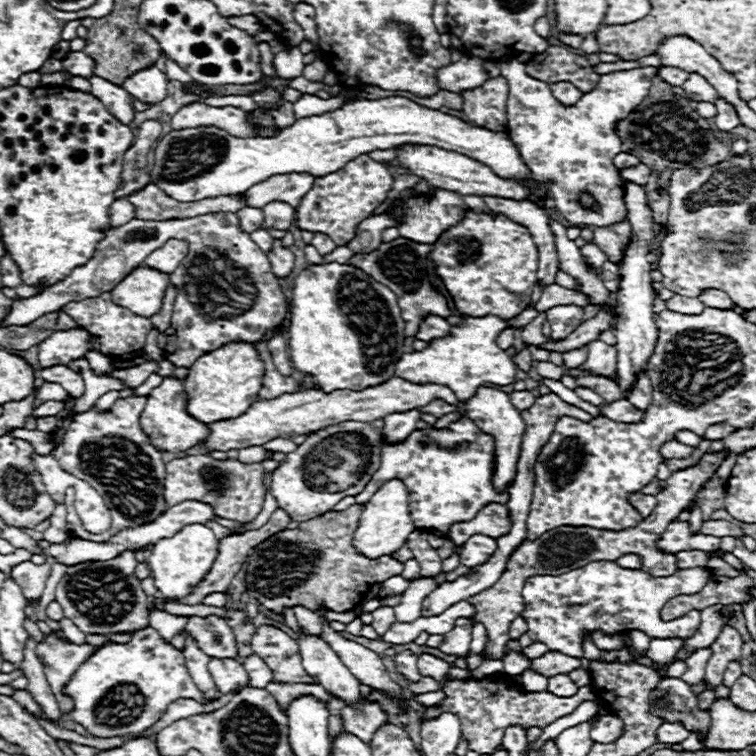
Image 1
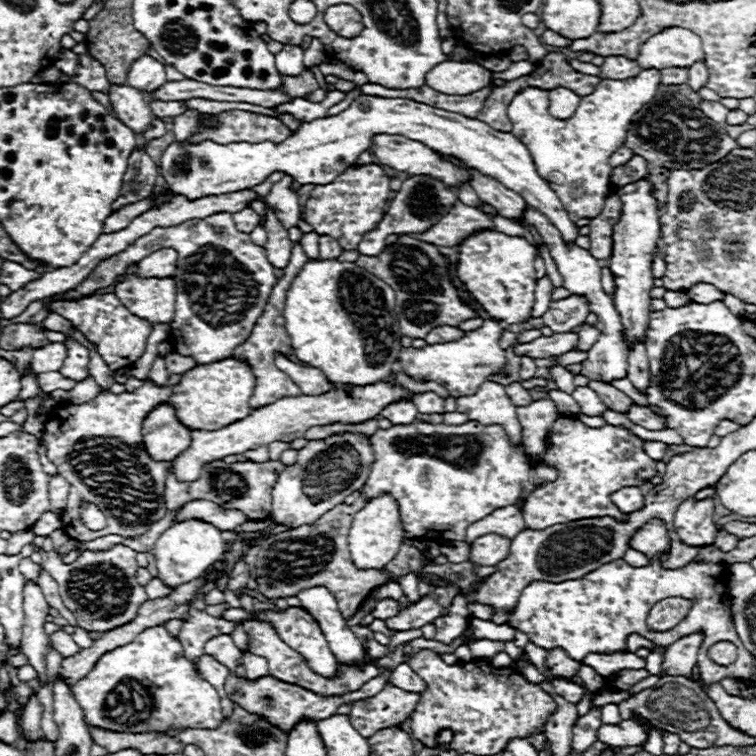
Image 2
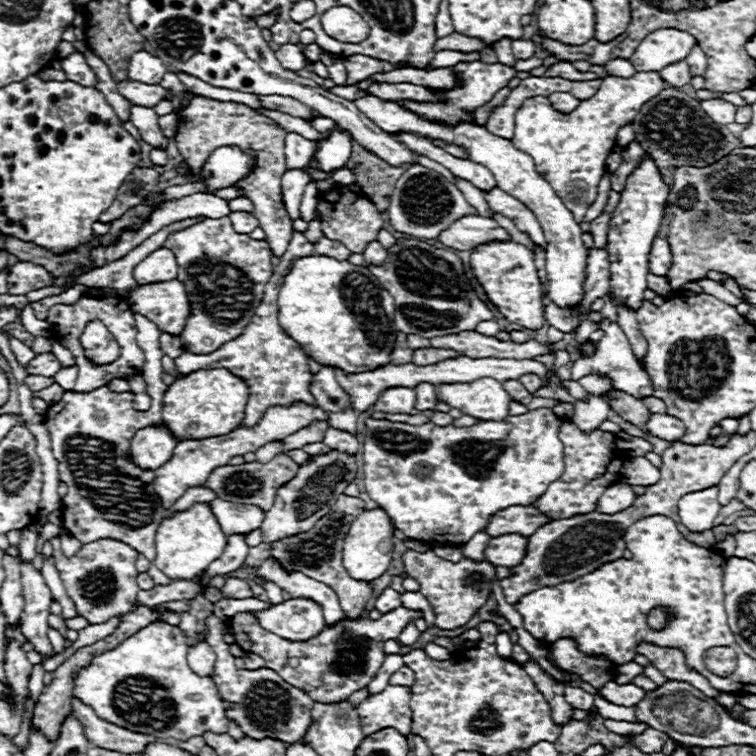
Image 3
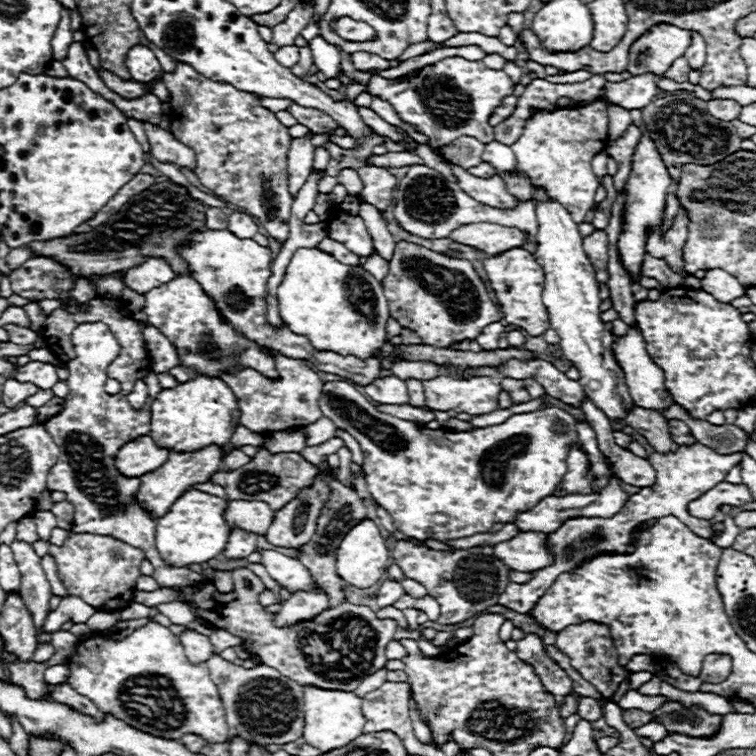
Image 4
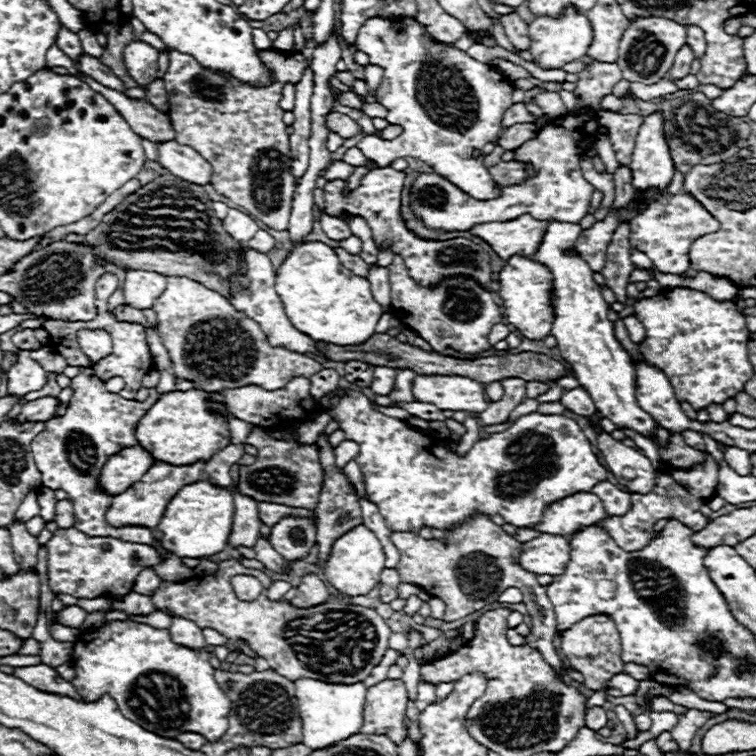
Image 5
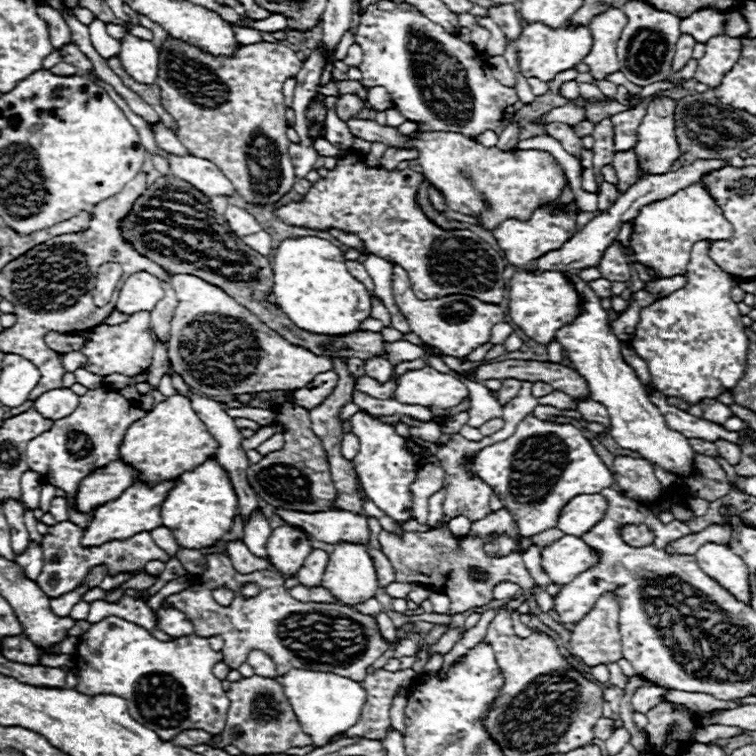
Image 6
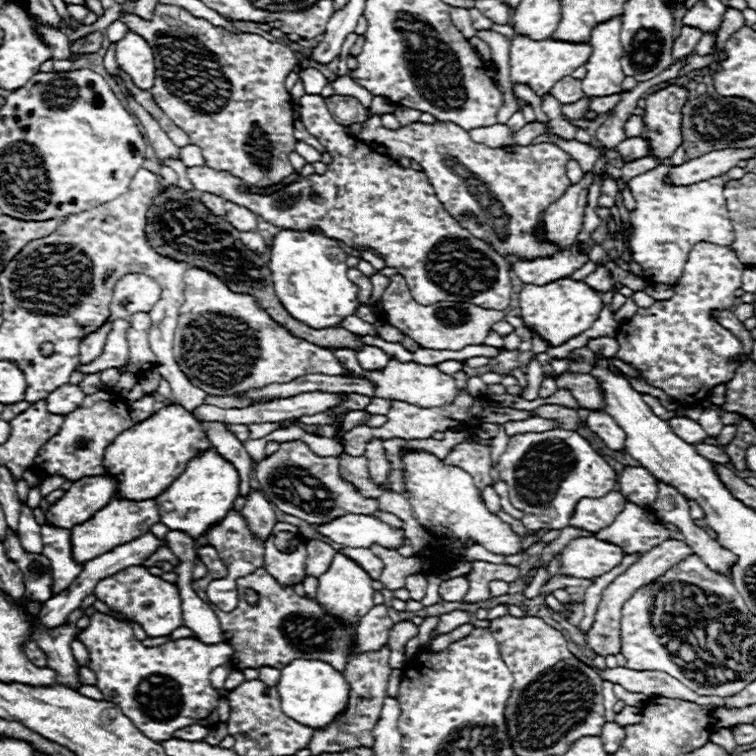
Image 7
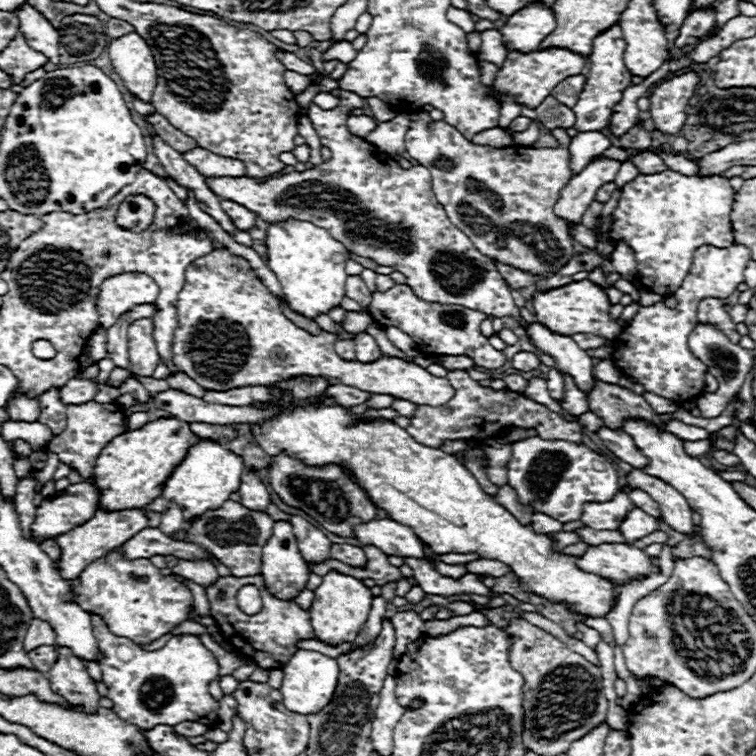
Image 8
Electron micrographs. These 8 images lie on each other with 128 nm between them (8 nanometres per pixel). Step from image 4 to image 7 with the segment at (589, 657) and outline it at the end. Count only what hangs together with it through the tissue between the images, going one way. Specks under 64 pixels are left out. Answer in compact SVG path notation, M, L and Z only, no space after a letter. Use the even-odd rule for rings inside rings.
M666 540L660 546L652 548L650 552L646 552L638 562L634 562L624 574L620 574L604 592L602 592L602 600L598 604L596 610L596 622L592 626L592 630L586 634L586 644L590 646L592 652L608 656L608 654L618 654L620 652L620 610L622 604L642 586L648 586L650 582L656 582L658 576L662 576L666 570L670 570L670 566L678 564L680 560L688 558L692 554L690 546L686 546L682 540Z

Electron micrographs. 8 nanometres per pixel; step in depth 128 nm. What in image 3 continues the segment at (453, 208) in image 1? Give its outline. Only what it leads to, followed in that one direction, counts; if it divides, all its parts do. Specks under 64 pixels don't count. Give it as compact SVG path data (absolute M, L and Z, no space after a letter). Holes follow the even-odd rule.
M464 216L444 230L438 240L454 250L474 250L484 242L508 242L510 234L492 218Z

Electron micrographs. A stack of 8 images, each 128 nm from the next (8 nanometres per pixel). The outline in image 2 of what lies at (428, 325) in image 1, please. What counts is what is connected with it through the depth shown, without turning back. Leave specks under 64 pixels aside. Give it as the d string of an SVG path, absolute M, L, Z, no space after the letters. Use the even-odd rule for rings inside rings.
M438 326L434 328L424 340L428 344L438 344L438 342L452 342L452 340L460 340L466 332L460 328L452 328L452 326Z

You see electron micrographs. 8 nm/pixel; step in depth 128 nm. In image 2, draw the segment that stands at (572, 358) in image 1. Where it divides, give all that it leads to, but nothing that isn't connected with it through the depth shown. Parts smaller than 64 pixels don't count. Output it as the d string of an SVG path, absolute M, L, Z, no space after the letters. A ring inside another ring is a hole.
M584 324L580 330L580 342L578 342L578 350L590 350L590 346L596 342L598 338L598 328L596 326L588 326Z

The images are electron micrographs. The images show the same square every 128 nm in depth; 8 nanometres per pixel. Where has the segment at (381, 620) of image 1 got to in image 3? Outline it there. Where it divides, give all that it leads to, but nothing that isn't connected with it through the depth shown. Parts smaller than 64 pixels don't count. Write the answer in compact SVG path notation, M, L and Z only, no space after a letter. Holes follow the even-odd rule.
M388 586L388 588L384 588L382 594L378 596L378 600L376 600L376 610L380 610L382 614L386 614L386 612L394 610L394 606L402 606L400 594Z

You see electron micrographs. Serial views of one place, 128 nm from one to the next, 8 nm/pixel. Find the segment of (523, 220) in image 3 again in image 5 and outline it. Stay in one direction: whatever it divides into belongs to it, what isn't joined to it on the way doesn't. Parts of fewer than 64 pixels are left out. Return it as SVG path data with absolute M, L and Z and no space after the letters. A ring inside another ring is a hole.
M374 16L366 20L358 30L358 50L368 54L370 64L384 68L384 78L376 98L384 108L388 108L388 112L392 114L392 122L404 122L398 124L404 128L404 132L394 140L360 140L356 148L360 148L364 156L374 160L380 168L390 166L390 162L396 158L418 158L472 198L496 198L500 192L494 190L494 182L482 164L484 156L474 158L474 150L482 150L486 142L494 142L496 134L502 130L502 116L506 108L512 106L510 80L504 74L496 72L490 64L478 62L466 52L434 40L432 34L428 34L424 26L412 18L392 20L386 16Z

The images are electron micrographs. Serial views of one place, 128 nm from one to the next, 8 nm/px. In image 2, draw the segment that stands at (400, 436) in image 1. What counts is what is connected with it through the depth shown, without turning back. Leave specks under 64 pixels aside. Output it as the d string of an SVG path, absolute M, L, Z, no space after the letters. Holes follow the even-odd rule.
M408 398L392 402L380 412L380 416L388 418L392 424L410 424L416 420L416 414L418 414L418 410L412 404L412 400L408 400Z

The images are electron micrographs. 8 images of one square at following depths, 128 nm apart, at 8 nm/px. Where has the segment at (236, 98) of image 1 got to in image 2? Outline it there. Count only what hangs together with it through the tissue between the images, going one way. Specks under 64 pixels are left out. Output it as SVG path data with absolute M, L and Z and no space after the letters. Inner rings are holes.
M332 90L319 103L310 102L304 98L294 98L294 100L280 104L272 109L278 113L290 113L301 122L311 122L315 119L325 117L328 109L334 106L334 104L338 104L340 100L344 100L344 98L346 98L346 92ZM150 100L148 101L154 115L158 118L163 117L174 117L187 110L186 104L179 101L161 101L161 100Z

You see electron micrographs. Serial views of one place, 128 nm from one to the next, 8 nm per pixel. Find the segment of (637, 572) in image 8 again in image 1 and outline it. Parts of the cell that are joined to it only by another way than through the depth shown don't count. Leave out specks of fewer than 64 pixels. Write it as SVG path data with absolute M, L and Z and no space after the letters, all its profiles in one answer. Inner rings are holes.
M476 534L474 538L470 538L470 542L466 542L462 546L460 552L460 564L468 566L468 568L476 568L484 562L488 562L488 558L496 552L496 540L484 534Z

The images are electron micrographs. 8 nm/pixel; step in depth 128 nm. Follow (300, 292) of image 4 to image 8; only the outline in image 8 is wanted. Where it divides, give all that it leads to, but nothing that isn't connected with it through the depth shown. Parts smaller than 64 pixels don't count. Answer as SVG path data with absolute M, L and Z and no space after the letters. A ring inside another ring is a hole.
M288 218L286 222L274 222L266 230L266 248L266 264L276 274L282 292L290 302L290 308L298 314L306 318L314 318L320 312L328 314L328 310L338 306L340 300L346 296L344 266L350 260L350 252L320 226L294 218Z

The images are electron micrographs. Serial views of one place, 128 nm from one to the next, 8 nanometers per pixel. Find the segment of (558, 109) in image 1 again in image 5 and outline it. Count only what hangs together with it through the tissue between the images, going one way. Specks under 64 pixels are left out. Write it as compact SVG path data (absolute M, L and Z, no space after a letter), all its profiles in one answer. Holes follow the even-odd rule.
M568 114L556 118L554 122L546 124L536 138L528 140L520 148L516 148L516 158L522 162L530 162L538 174L530 178L522 186L510 186L502 190L502 194L494 200L474 200L468 194L460 192L452 182L438 174L420 174L412 186L412 208L414 212L426 222L430 228L438 230L470 230L482 222L498 222L518 218L518 214L530 214L538 220L564 220L578 224L590 206L590 196L594 186L590 186L580 172L580 158L578 152L584 152L598 134L598 122L592 114Z

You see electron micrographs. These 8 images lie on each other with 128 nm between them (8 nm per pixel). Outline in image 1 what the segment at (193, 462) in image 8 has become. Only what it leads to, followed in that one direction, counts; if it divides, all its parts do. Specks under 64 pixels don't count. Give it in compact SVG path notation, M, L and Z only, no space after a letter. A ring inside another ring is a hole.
M188 524L174 536L156 542L152 556L148 558L148 566L152 578L156 580L156 588L164 598L184 598L210 572L216 556L218 538L214 536L214 532L204 524Z

